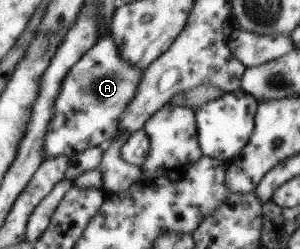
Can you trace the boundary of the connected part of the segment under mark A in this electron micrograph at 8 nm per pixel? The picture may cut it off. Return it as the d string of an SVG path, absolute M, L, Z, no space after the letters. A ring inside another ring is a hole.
M111 33L104 35L80 60L70 69L63 80L56 102L53 106L53 116L49 120L45 136L45 159L60 155L72 158L89 148L105 147L119 133L119 122L125 108L136 94L136 89L143 77L143 70L132 66L121 57L118 45Z

